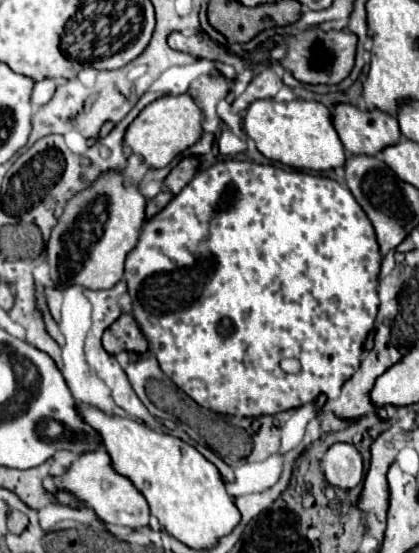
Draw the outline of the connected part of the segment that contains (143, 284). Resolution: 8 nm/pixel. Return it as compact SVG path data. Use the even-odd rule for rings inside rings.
M223 160L203 172L197 172L195 178L159 214L143 224L141 236L125 260L125 282L133 302L133 318L143 330L145 338L151 342L161 370L177 384L177 388L191 396L199 406L213 412L239 418L255 418L273 416L291 408L311 404L319 394L325 394L329 388L341 388L353 376L353 372L359 368L363 344L377 316L379 270L381 252L375 230L349 188L331 178L299 170L283 170L249 160ZM283 358L297 358L301 362L299 374L283 372L279 366Z

